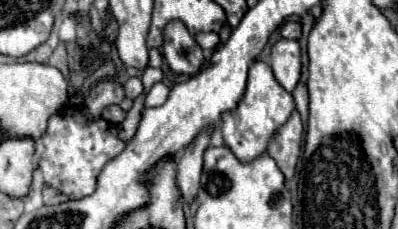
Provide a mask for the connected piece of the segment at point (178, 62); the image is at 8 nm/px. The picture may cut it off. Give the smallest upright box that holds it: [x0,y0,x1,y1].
[162,20,204,74]

